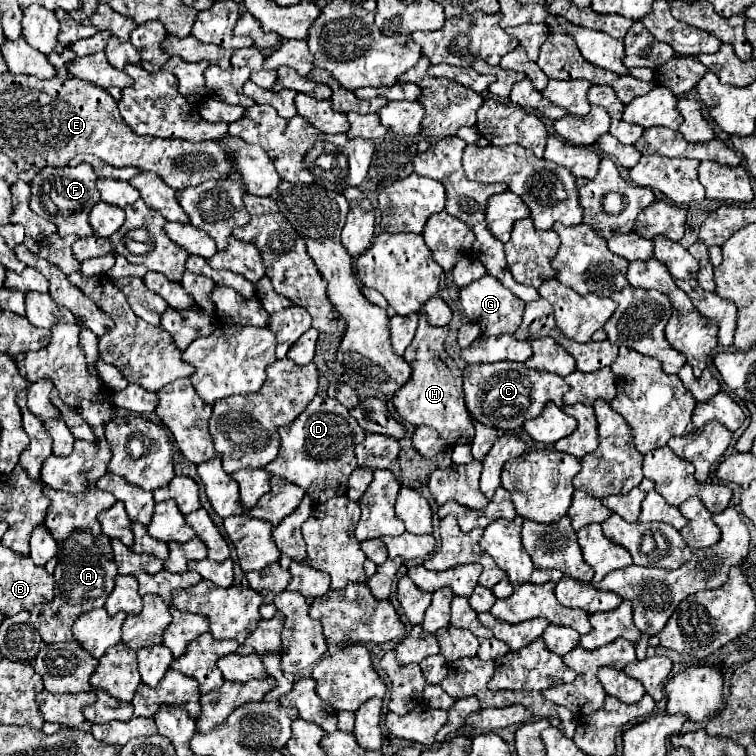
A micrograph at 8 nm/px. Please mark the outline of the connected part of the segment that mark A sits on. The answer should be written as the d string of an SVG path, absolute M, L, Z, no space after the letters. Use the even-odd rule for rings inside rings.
M74 532L64 546L58 552L60 562L54 572L56 580L56 594L50 604L44 606L34 606L30 612L34 628L40 632L42 640L46 644L52 642L74 642L80 646L80 642L72 634L72 624L82 612L90 612L94 608L104 606L106 598L114 590L114 580L116 580L116 564L112 560L106 560L100 550L94 546L94 538L88 532Z

